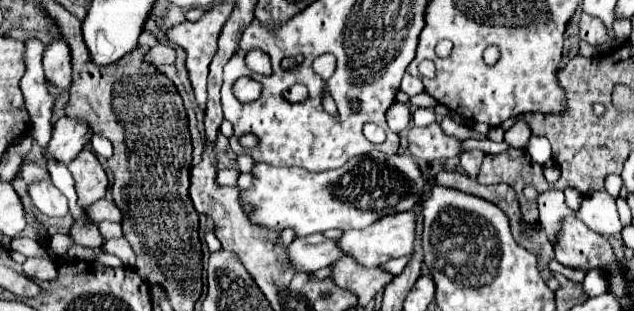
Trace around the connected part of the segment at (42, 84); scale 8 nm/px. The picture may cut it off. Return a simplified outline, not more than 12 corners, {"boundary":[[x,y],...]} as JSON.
{"boundary":[[26,41],[20,89],[30,133],[46,149],[54,97],[40,63],[40,43]]}

